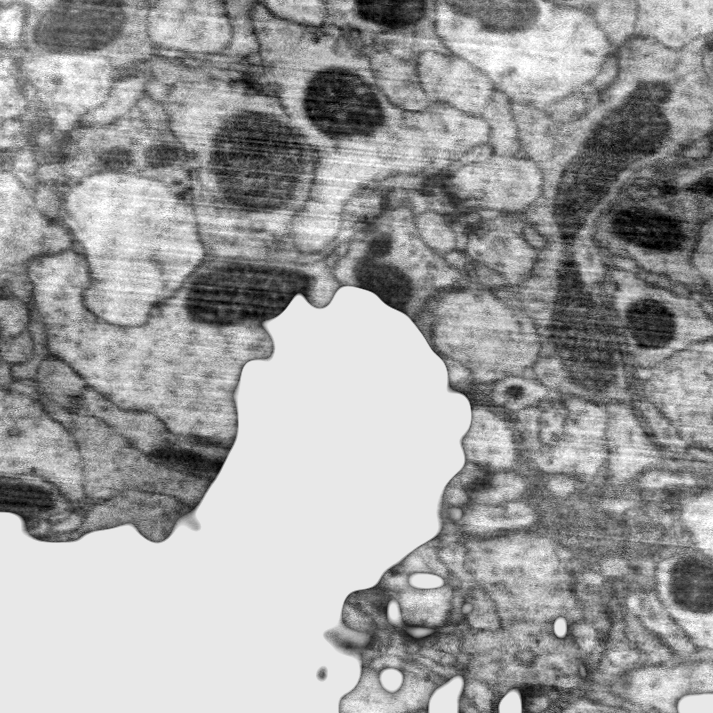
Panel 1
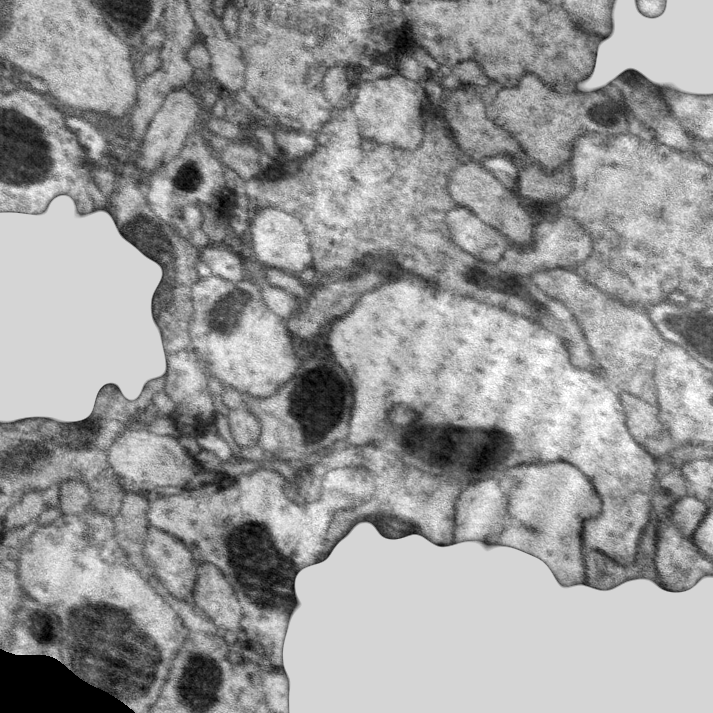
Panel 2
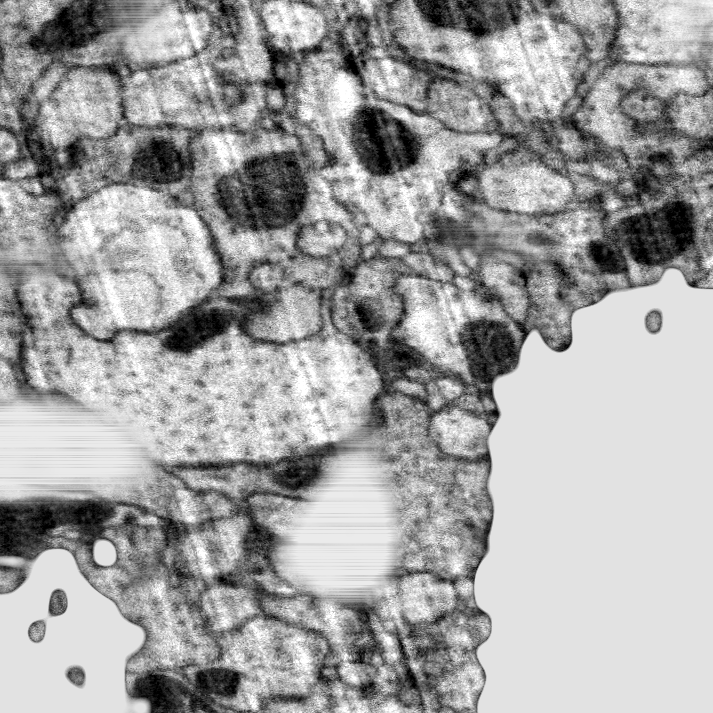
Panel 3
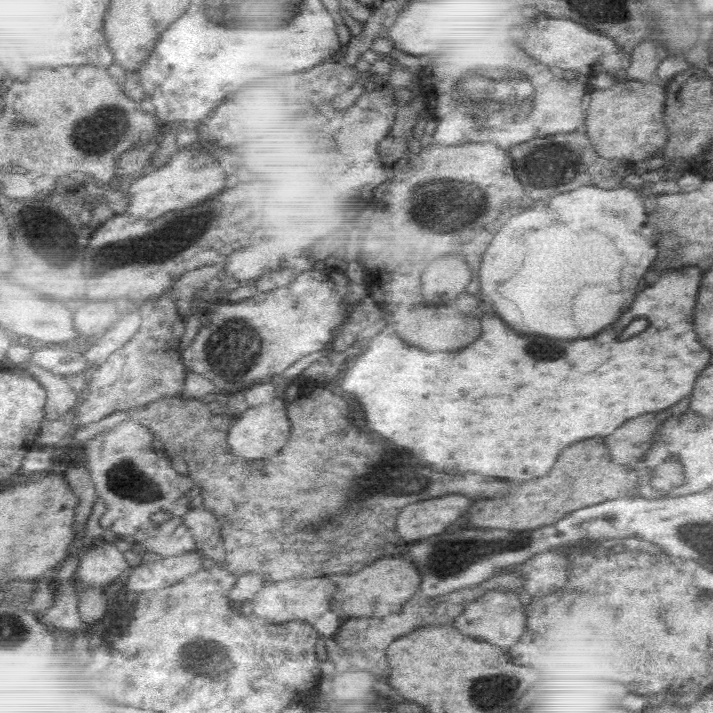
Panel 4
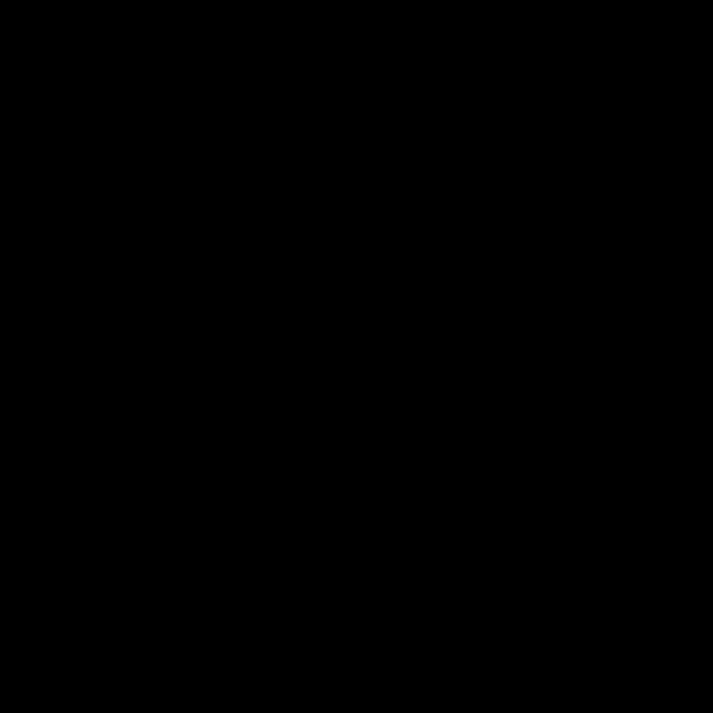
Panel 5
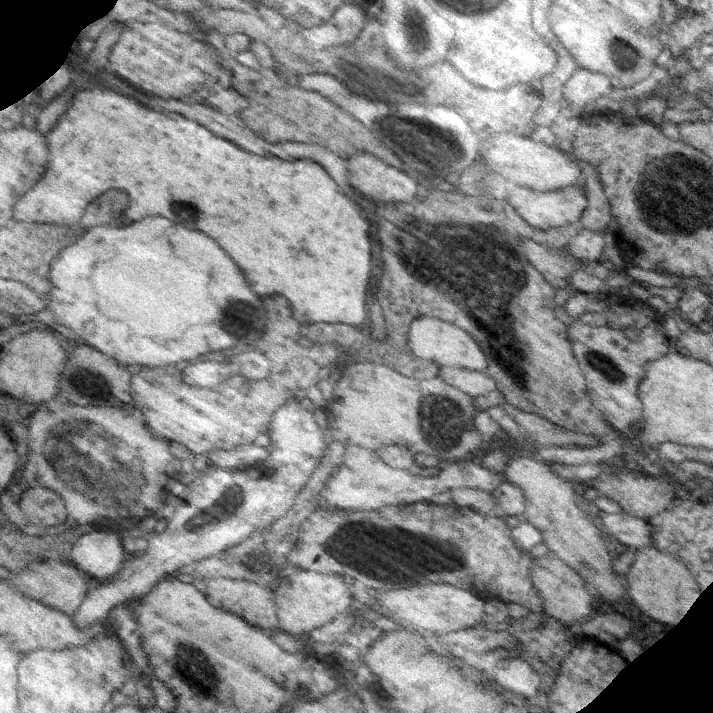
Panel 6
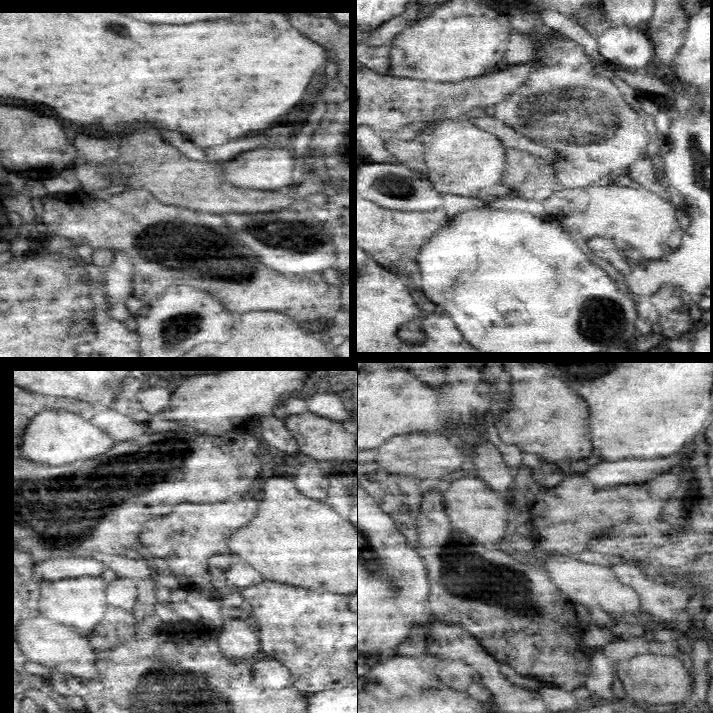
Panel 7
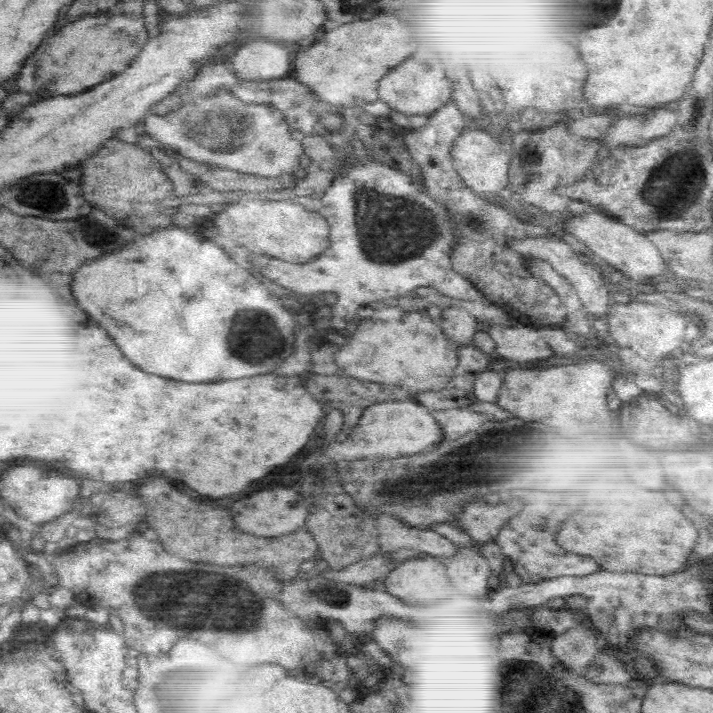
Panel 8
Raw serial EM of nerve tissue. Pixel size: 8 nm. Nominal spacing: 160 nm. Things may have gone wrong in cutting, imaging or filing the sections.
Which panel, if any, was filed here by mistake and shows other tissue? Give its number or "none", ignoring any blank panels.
none

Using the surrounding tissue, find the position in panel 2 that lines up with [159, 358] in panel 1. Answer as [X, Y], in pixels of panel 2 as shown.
[541, 428]

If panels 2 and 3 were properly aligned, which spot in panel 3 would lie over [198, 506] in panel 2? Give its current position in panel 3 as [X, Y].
[449, 159]

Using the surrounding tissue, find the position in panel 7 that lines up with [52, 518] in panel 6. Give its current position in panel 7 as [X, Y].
[569, 38]

